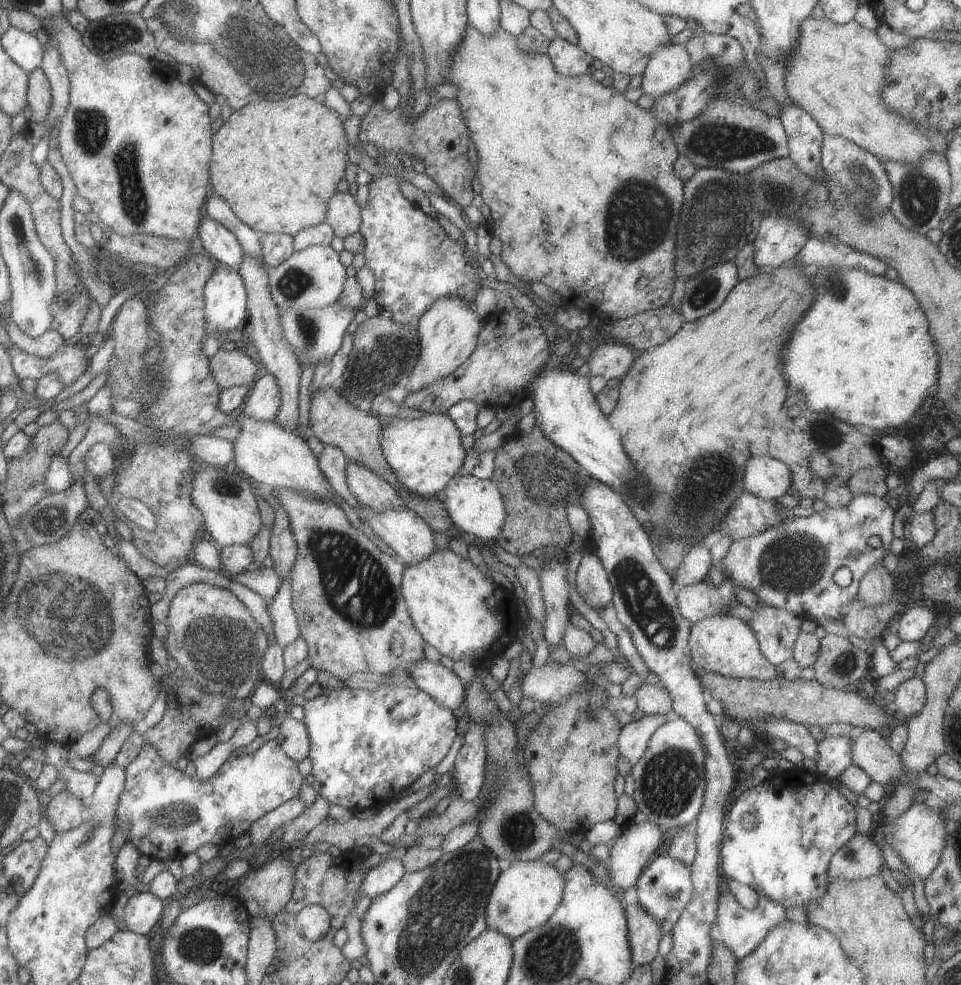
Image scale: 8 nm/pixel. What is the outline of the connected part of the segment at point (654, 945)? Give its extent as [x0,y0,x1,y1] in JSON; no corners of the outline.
[626,901,662,966]

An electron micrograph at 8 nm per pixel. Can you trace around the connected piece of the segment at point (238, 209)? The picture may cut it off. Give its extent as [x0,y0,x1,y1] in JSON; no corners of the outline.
[211,95,352,237]

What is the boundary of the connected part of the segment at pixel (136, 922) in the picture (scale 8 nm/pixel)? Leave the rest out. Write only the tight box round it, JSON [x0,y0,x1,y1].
[124,891,166,936]

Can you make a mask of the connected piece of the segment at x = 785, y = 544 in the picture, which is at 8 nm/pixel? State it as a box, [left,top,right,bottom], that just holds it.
[722,494,896,621]

